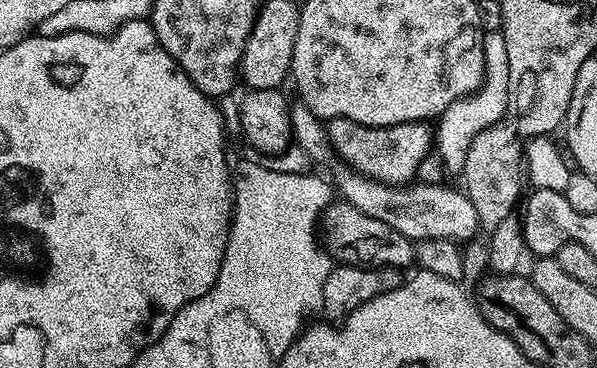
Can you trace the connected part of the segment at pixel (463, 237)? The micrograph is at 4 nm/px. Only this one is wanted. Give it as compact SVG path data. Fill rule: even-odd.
M291 105L291 135L297 149L299 145L300 151L309 160L316 161L319 165L335 164L329 181L334 192L338 196L340 193L343 196L340 198L346 204L357 207L357 211L365 211L365 215L373 215L373 219L381 219L381 223L389 223L393 231L401 231L401 235L405 235L413 243L425 239L449 239L456 243L467 243L478 234L475 232L480 232L477 207L473 207L462 188L450 189L446 183L390 185L358 173L350 165L336 163L337 158L335 150L331 148L327 126L308 105Z

